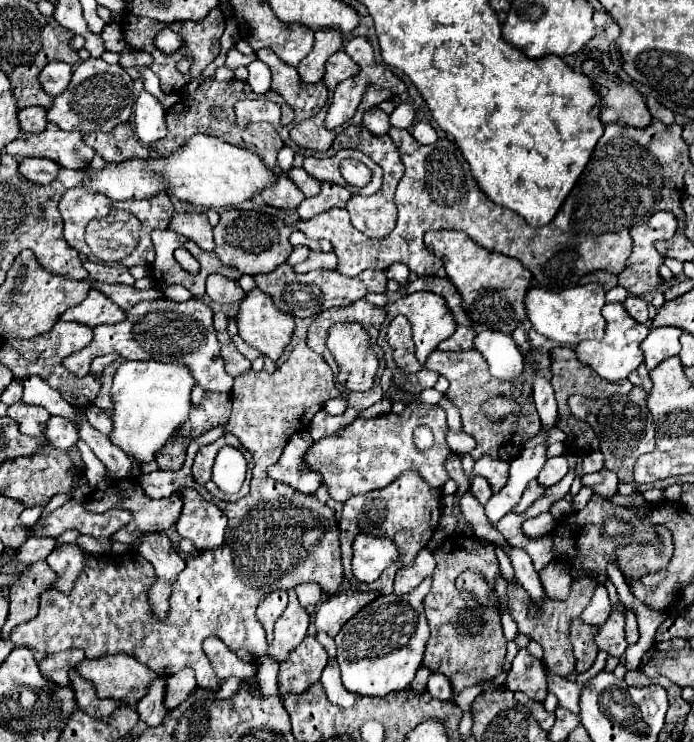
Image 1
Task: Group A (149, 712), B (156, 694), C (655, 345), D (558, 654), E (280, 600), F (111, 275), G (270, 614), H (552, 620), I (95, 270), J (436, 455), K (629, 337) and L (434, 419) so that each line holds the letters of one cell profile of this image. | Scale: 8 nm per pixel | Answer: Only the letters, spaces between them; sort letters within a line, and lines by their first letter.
A B
C
D H
E G
F I
J L
K

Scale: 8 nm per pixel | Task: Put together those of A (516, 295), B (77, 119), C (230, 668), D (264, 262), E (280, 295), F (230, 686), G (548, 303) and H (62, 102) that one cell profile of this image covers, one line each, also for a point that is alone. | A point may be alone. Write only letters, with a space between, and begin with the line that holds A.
A
B H
C
D
E
F
G

